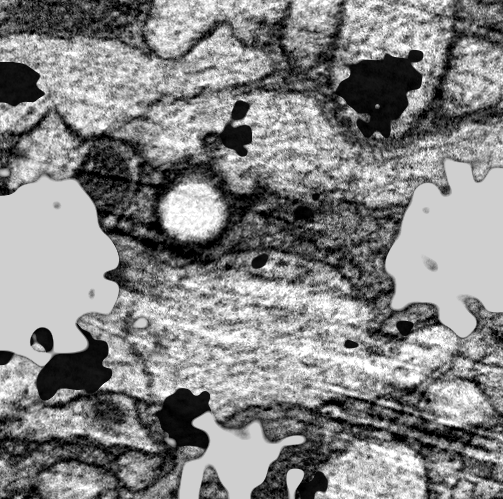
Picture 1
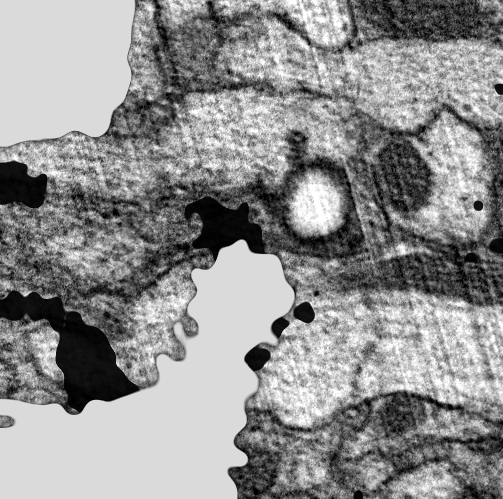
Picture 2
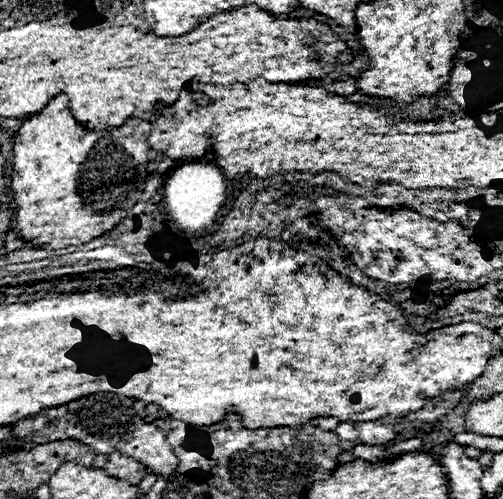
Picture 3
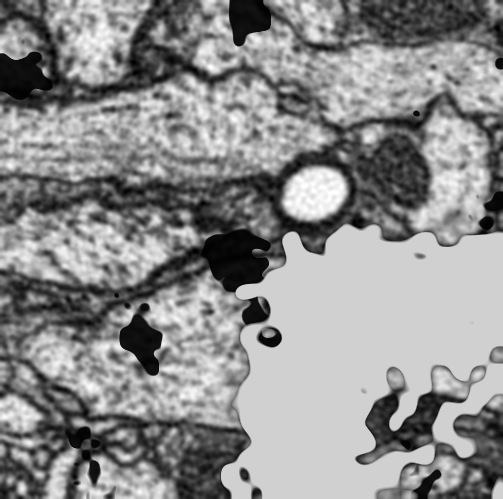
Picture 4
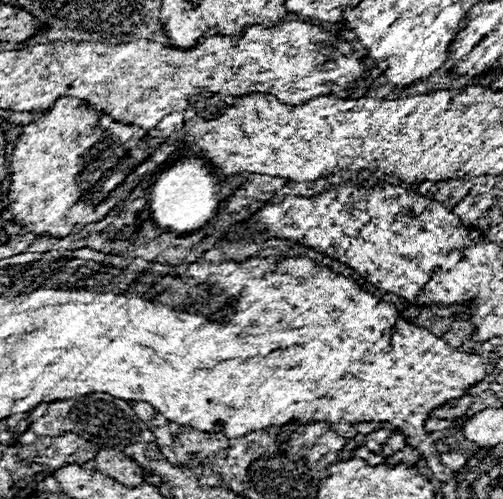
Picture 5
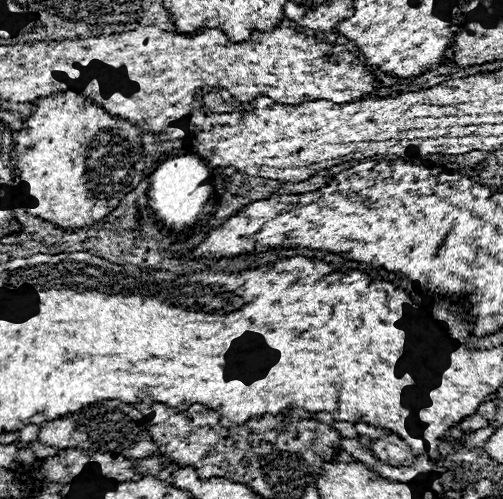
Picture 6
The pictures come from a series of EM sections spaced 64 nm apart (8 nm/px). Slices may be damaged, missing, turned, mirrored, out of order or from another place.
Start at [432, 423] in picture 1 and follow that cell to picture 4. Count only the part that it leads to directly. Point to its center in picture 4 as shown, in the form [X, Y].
[14, 415]

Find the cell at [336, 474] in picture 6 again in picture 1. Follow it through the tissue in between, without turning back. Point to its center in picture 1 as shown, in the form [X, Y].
[369, 487]

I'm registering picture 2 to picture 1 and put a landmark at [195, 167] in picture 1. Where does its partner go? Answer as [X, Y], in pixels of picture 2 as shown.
[314, 167]

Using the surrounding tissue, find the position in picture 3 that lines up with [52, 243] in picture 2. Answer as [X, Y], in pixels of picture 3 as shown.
[450, 244]

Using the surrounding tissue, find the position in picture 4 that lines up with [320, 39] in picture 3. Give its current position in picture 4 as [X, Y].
[195, 12]

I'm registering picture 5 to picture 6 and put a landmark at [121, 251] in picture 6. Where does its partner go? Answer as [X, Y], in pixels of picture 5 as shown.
[115, 249]

